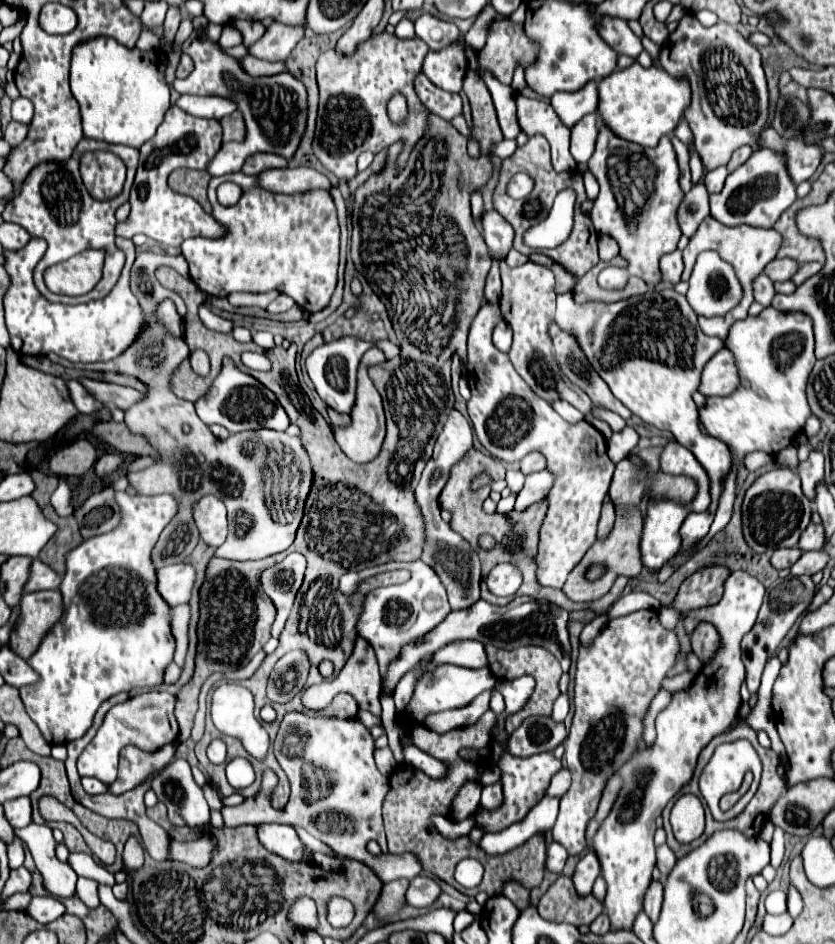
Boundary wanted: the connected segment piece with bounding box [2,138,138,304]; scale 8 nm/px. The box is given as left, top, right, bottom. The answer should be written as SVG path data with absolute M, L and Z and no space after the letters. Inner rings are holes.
M82 140L76 150L74 150L74 156L70 156L68 160L64 162L44 162L44 164L38 164L30 174L28 178L24 180L22 184L22 190L18 196L14 196L8 204L6 204L6 210L2 214L2 218L6 222L14 222L14 224L20 224L22 228L26 228L26 232L30 236L38 236L38 238L44 238L48 242L48 250L44 254L44 258L38 262L36 270L34 270L34 284L36 288L40 290L42 296L46 296L50 302L60 302L60 304L82 304L82 302L90 302L90 300L100 300L104 298L112 288L114 284L118 282L118 276L120 276L120 270L124 266L124 252L116 248L114 244L114 228L116 228L116 218L114 218L114 212L118 206L122 206L126 200L128 200L128 192L132 188L132 182L134 182L134 174L136 174L136 168L138 168L138 150L136 148L128 148L128 146L112 146L112 144L106 144L106 142L92 142L92 140ZM100 148L110 148L112 154L116 154L118 158L124 160L126 168L128 168L128 176L126 176L126 184L124 184L124 190L122 194L116 198L116 200L106 200L106 202L98 202L94 200L88 190L84 188L82 184L82 178L80 178L80 172L78 172L78 158L88 152L88 150L100 150ZM88 248L104 248L108 250L108 266L104 268L104 274L102 274L102 280L96 284L96 288L90 292L90 294L84 294L80 298L72 298L68 300L66 296L60 296L60 294L52 294L48 292L46 286L42 286L42 274L48 266L56 264L56 262L62 262L62 260L68 260L70 256L78 254L78 252L84 252Z

